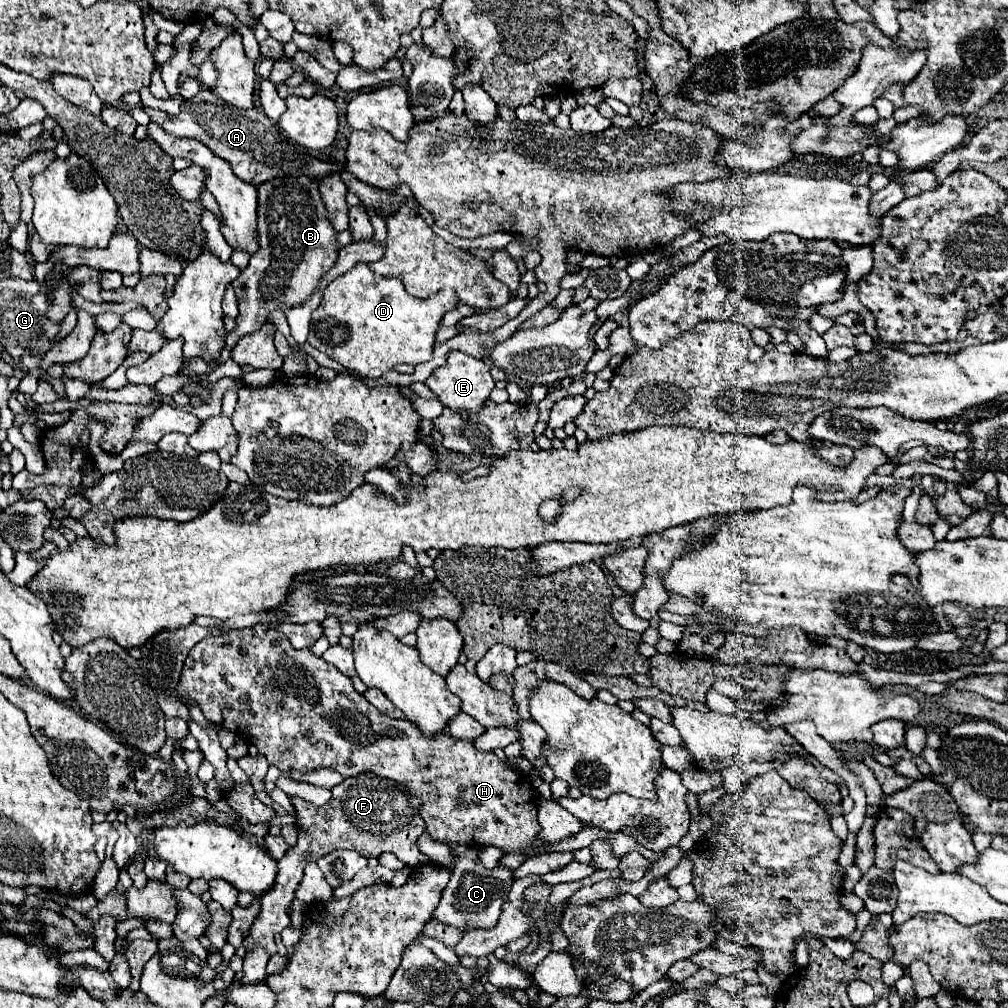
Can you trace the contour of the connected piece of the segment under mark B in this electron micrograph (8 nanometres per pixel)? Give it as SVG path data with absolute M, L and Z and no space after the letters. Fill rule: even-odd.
M279 177L279 179L267 181L267 183L257 187L257 193L259 193L257 233L259 233L259 245L261 247L257 253L251 255L249 267L233 281L233 287L235 287L235 293L239 299L239 317L237 317L237 329L227 335L227 347L233 347L243 335L261 329L263 323L269 319L271 311L279 309L285 313L287 309L297 307L305 299L309 299L313 295L319 279L337 261L339 247L337 247L335 229L327 221L327 211L323 207L323 201L321 201L317 187L319 185L307 177L297 177L297 179L291 179L291 177L281 179Z

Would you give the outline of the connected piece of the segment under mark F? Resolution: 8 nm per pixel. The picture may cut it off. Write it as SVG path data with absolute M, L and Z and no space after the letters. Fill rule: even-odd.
M363 773L333 787L331 801L323 807L317 807L301 797L291 797L291 803L295 807L297 823L301 825L299 841L279 859L277 885L261 897L261 913L251 927L251 933L243 941L245 951L251 951L251 947L259 943L269 957L277 953L277 945L273 941L275 935L291 923L287 905L293 901L293 893L303 879L303 869L307 863L317 861L335 849L351 849L365 857L379 857L381 853L389 851L397 855L407 867L429 861L417 847L417 839L425 833L425 823L419 813L419 799L391 779Z

